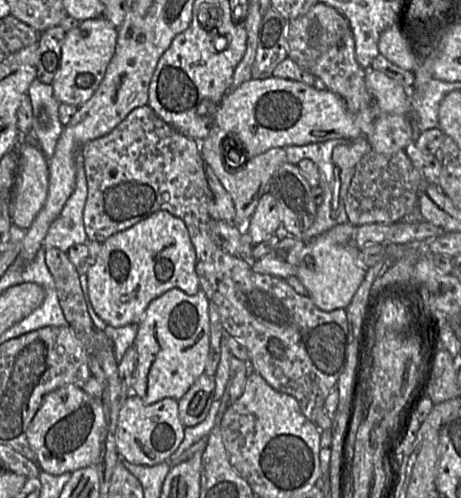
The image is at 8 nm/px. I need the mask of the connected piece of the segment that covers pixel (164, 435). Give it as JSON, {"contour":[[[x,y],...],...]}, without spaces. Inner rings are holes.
{"contour":[[[130,393],[119,412],[116,430],[116,448],[119,458],[131,464],[154,466],[166,461],[179,447],[185,427],[178,416],[178,400],[162,399],[146,405]]]}

